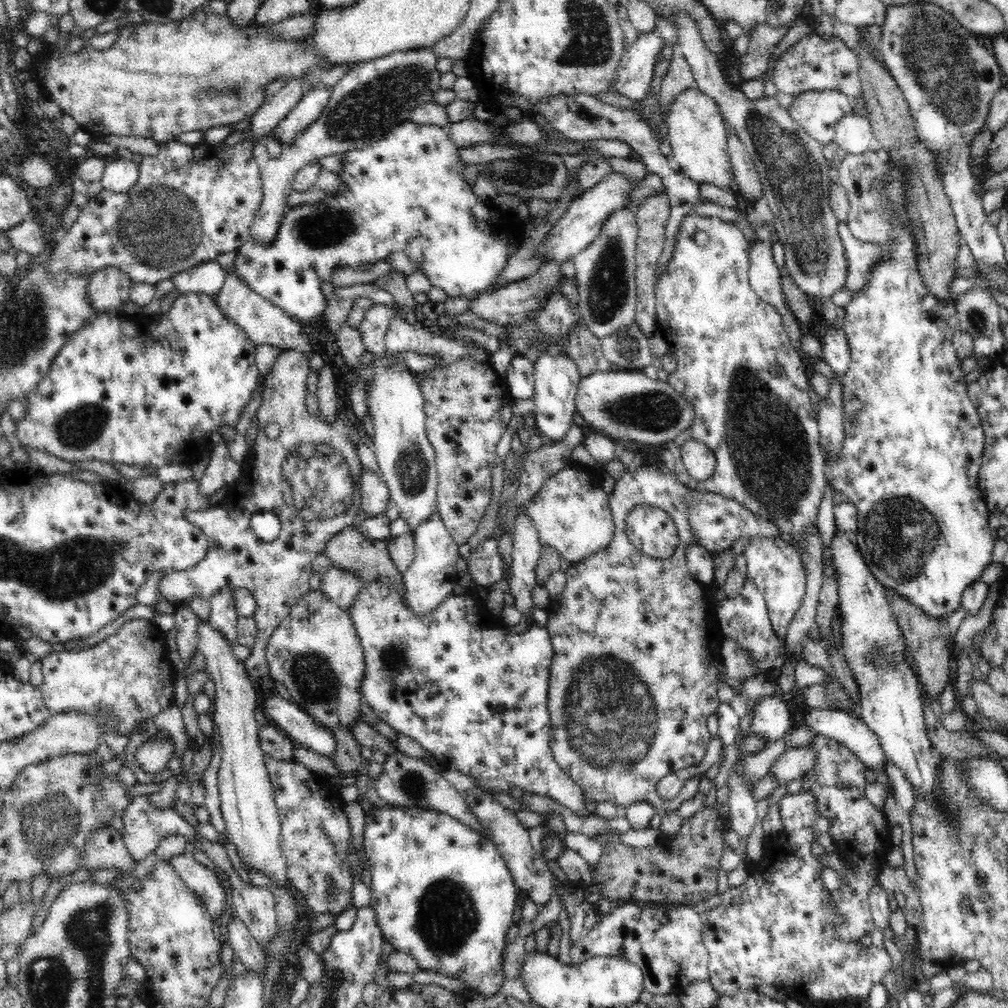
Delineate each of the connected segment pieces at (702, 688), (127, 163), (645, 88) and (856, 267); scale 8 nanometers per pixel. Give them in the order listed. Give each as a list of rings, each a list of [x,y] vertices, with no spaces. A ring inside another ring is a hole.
[[[663,461],[658,462],[658,464],[646,462],[640,468],[634,469],[634,472],[626,470],[616,482],[614,490],[612,490],[612,496],[609,498],[609,508],[615,523],[615,532],[612,540],[603,549],[597,550],[594,554],[583,558],[580,562],[573,563],[566,570],[567,582],[564,591],[560,595],[552,596],[551,602],[545,608],[548,613],[546,625],[548,632],[551,634],[554,649],[548,688],[548,710],[550,723],[552,723],[550,748],[556,762],[568,773],[568,776],[572,777],[576,785],[580,785],[580,788],[582,788],[587,796],[593,798],[598,803],[607,800],[612,802],[616,807],[622,805],[624,808],[627,808],[633,802],[646,800],[656,810],[660,808],[670,811],[677,809],[684,801],[692,798],[692,795],[698,792],[698,785],[703,777],[696,775],[686,780],[677,795],[669,800],[661,798],[656,791],[658,782],[667,774],[674,774],[687,766],[700,764],[711,738],[706,724],[708,716],[715,714],[716,708],[721,703],[717,693],[718,673],[716,673],[716,664],[723,660],[720,649],[726,637],[721,631],[717,619],[716,604],[709,600],[708,592],[706,592],[709,588],[694,579],[686,563],[686,548],[688,546],[698,546],[698,539],[694,537],[693,527],[689,522],[689,514],[687,514],[690,492],[691,489],[688,486],[682,485],[679,477]],[[644,503],[652,505],[653,508],[657,506],[657,508],[666,510],[676,524],[679,536],[678,546],[676,546],[674,554],[670,558],[666,558],[666,560],[650,558],[647,554],[639,552],[626,535],[626,518],[628,518],[628,514],[636,506]]]
[[[108,158],[101,178],[104,189],[125,193],[139,178],[139,164],[124,158]]]
[[[657,31],[640,33],[637,40],[626,48],[616,70],[615,89],[631,101],[642,101],[648,94],[657,57],[664,48],[664,40]]]
[[[839,222],[838,228],[844,255],[847,259],[847,282],[845,288],[852,292],[863,289],[870,269],[877,263],[884,249],[874,243],[860,242],[850,232],[847,222]]]

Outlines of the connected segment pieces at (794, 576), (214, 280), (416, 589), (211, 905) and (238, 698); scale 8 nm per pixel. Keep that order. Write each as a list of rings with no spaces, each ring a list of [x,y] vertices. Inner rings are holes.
[[[785,538],[752,539],[745,547],[747,576],[756,584],[767,606],[772,630],[784,639],[806,593],[806,569],[800,555]]]
[[[214,260],[174,274],[170,279],[179,294],[215,295],[223,287],[225,276],[226,270]]]
[[[439,511],[426,524],[420,526],[413,534],[415,551],[413,563],[403,574],[405,587],[405,604],[413,616],[426,617],[446,598],[450,598],[453,585],[457,583],[456,560],[458,560],[458,544],[448,533]]]
[[[186,853],[172,855],[169,863],[180,878],[200,895],[210,918],[220,918],[227,895],[220,886],[220,879],[216,873],[198,863],[193,855]]]
[[[199,620],[197,626],[197,650],[202,652],[207,676],[212,678],[215,684],[214,710],[211,710],[210,714],[221,748],[218,784],[225,836],[238,848],[244,864],[250,864],[252,870],[262,868],[268,872],[268,876],[274,874],[270,878],[274,878],[284,888],[288,884],[287,862],[279,845],[280,817],[275,805],[273,786],[265,767],[266,755],[259,742],[260,724],[254,719],[254,708],[257,706],[254,684],[246,673],[244,661],[234,656],[232,645],[206,620]]]

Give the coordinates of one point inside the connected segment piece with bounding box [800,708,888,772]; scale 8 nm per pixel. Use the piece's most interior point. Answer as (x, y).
(853, 733)

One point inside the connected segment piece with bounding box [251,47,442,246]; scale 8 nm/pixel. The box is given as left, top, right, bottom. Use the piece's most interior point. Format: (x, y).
(374, 96)

